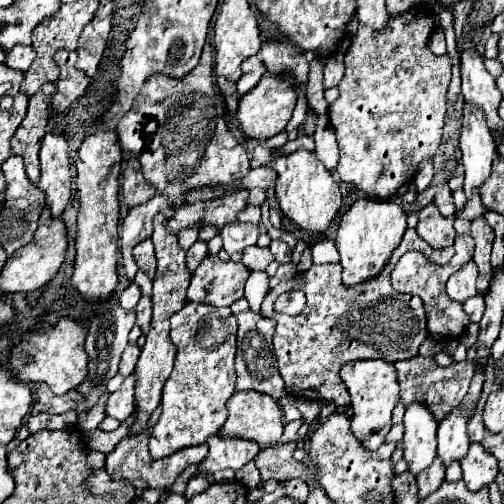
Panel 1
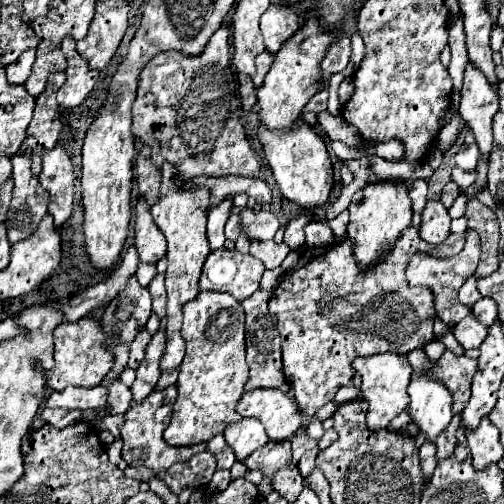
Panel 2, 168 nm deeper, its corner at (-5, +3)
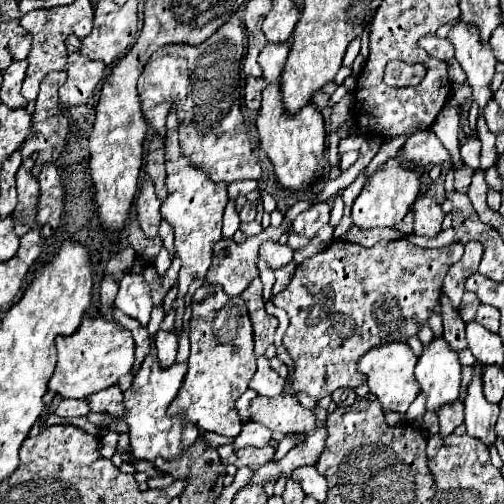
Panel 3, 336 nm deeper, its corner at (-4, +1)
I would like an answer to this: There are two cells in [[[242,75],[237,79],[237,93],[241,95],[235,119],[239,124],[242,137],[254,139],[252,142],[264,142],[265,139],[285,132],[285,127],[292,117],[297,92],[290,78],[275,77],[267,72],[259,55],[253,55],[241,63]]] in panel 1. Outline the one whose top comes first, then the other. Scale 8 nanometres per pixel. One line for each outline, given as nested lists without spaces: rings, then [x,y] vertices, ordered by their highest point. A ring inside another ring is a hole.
[[[253,55],[241,63],[242,75],[237,79],[237,93],[244,96],[246,93],[253,91],[262,80],[263,75],[267,72],[266,67],[261,62],[259,55]]]
[[[266,72],[253,91],[241,96],[238,110],[234,117],[239,124],[239,131],[242,137],[250,137],[250,139],[254,139],[252,142],[257,143],[264,142],[265,139],[273,137],[277,133],[285,132],[284,129],[288,125],[296,105],[296,97],[297,92],[290,78],[275,77]]]

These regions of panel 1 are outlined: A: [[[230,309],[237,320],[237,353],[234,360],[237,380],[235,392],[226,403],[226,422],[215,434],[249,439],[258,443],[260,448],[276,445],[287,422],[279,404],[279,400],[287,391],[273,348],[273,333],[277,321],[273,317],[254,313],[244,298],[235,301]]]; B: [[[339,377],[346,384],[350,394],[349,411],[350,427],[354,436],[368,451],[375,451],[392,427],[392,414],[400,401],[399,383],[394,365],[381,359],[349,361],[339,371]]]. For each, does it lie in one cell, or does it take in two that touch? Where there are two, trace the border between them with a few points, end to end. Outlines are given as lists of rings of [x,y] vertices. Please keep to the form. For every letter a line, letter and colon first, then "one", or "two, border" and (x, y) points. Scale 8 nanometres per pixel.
A: two, border (235, 391), (244, 389), (257, 390), (269, 394), (278, 401)
B: one

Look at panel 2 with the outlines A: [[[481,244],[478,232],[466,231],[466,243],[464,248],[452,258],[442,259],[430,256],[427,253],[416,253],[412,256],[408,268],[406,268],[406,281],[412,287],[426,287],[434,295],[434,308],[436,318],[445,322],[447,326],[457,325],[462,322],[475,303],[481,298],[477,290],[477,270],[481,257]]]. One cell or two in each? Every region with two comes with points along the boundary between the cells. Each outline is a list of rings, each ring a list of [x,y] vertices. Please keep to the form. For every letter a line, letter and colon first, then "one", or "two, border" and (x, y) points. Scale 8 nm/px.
A: two, border (474, 275), (471, 275), (460, 286), (457, 293), (457, 298), (470, 308)

